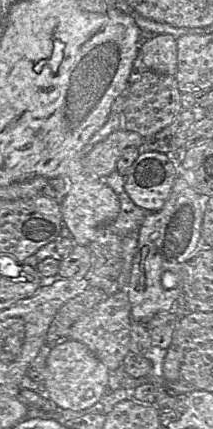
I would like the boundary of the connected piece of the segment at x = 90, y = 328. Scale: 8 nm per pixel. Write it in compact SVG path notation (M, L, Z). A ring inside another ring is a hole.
M116 292L96 305L81 317L70 329L68 339L84 343L90 351L104 363L109 371L123 366L125 357L130 353L131 304L126 292Z

